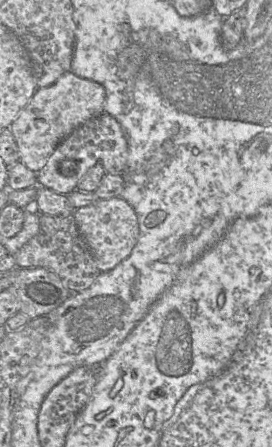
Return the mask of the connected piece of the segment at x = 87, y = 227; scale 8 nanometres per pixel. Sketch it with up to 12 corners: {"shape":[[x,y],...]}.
{"shape":[[121,197],[73,216],[100,272],[137,243],[137,215]]}

